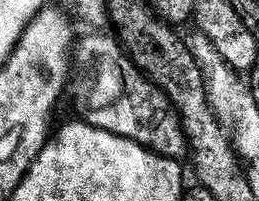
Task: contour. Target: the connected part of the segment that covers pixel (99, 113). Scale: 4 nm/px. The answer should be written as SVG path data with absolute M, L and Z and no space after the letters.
M105 32L89 33L93 34L87 35L82 42L80 39L75 46L76 57L78 54L85 61L85 66L93 77L93 90L87 91L81 98L80 117L92 126L135 140L140 146L146 146L156 154L180 159L181 153L186 153L187 143L177 112L170 107L169 99L137 69L116 37L108 38L101 34Z

